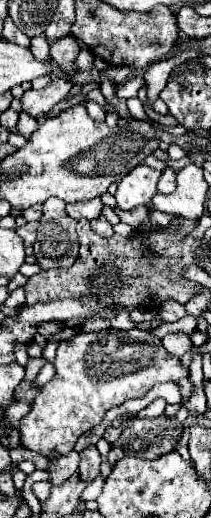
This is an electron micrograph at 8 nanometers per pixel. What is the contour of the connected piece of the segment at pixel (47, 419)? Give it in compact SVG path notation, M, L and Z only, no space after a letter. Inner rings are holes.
M131 328L101 330L89 334L81 332L71 340L59 344L53 366L53 380L39 390L37 398L31 404L31 412L19 422L21 446L45 458L71 452L77 438L99 424L111 406L119 406L129 398L143 398L157 382L179 384L179 422L185 424L189 416L189 412L185 410L185 402L195 390L193 382L189 380L189 368L183 366L177 356L171 356L163 348L159 338L145 330Z

